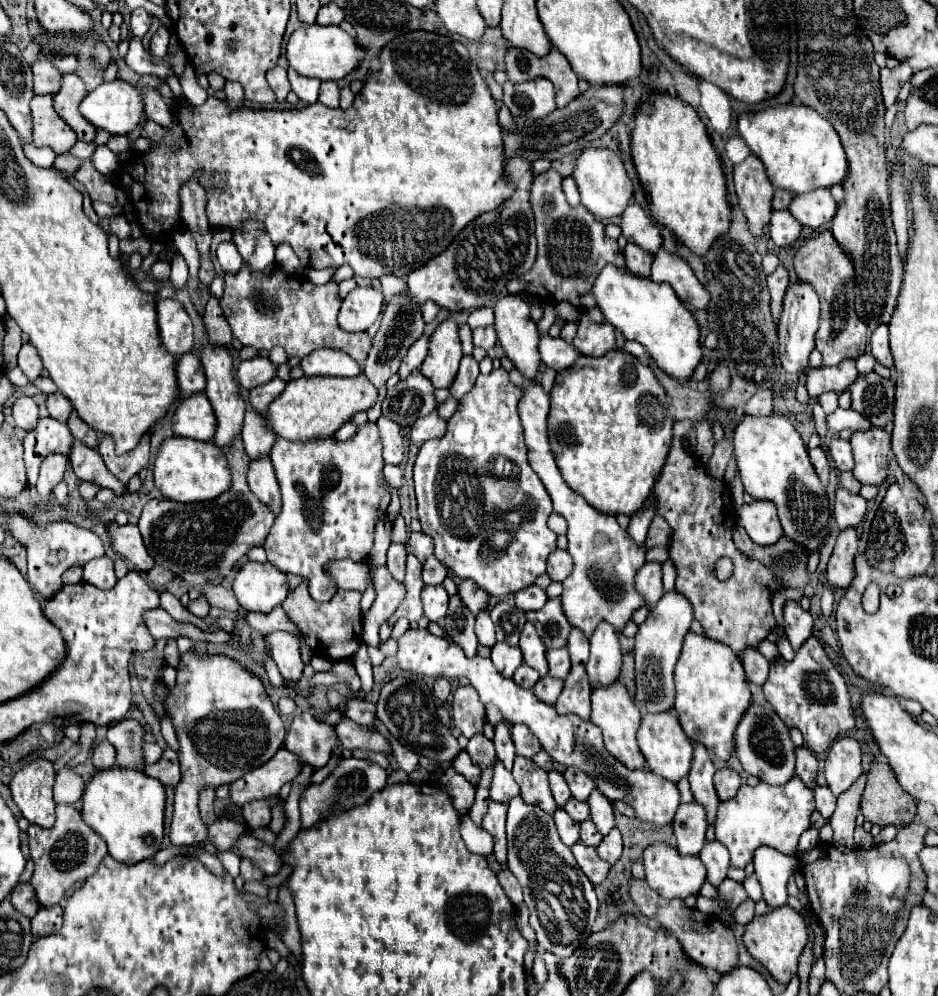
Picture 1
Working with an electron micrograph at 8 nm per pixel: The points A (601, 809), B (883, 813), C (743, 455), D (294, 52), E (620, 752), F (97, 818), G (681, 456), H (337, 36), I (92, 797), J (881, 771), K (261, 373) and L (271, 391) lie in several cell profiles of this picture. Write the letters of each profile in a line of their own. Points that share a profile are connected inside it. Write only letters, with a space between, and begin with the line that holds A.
A
B J
C
D H
E
F I
G
K
L

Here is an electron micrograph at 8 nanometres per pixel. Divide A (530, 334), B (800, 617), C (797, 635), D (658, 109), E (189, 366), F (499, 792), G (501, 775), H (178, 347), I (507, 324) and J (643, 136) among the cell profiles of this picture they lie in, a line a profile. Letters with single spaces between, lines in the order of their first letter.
A I
B C
D J
E
F G
H

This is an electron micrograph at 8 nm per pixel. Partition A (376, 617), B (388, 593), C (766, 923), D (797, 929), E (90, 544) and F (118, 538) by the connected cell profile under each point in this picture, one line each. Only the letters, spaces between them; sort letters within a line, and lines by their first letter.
A B
C D
E
F

